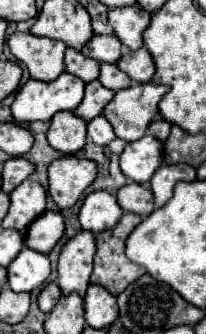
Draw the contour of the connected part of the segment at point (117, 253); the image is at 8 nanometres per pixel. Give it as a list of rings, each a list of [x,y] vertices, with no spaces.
[[[124,213],[116,227],[96,235],[96,255],[90,283],[102,285],[112,295],[120,295],[132,281],[146,273],[144,267],[132,263],[124,255],[126,237],[140,221],[142,221],[140,215]]]

